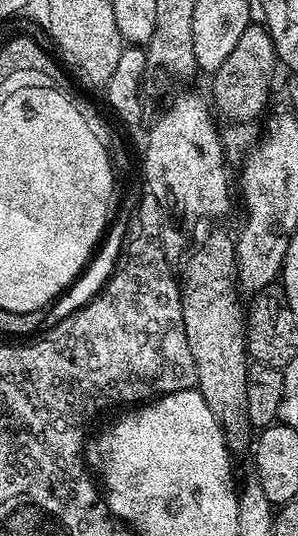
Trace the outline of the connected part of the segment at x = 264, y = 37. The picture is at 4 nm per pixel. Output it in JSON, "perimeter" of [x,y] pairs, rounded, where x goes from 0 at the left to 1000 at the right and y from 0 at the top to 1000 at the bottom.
{"perimeter":[[[872,41],[836,45],[826,56],[812,56],[812,65],[785,84],[779,99],[758,106],[758,116],[745,116],[745,123],[732,123],[732,131],[708,136],[705,187],[721,207],[738,207],[765,228],[856,226],[852,220],[883,209],[886,192],[899,187],[899,170],[913,164],[926,127],[933,129],[926,95],[899,54]]]}

